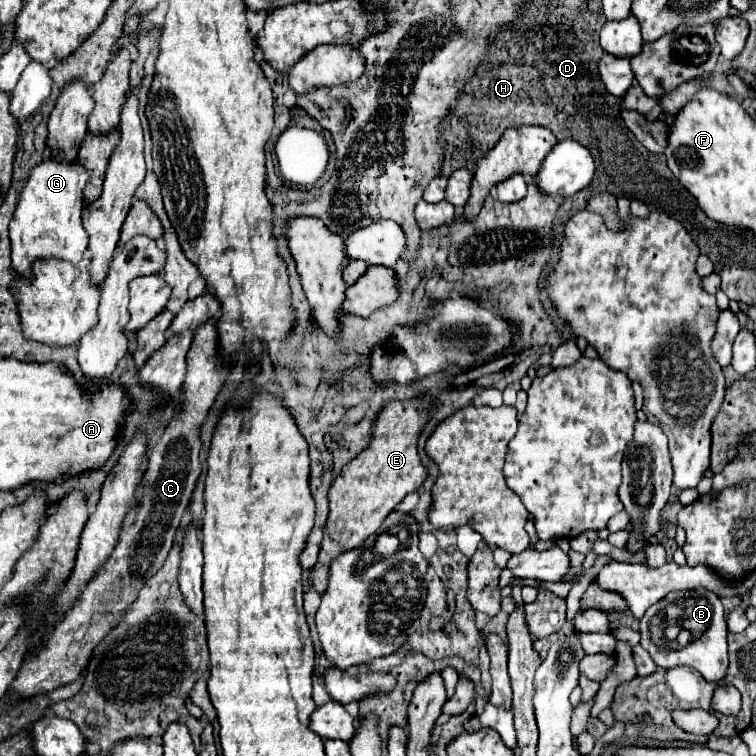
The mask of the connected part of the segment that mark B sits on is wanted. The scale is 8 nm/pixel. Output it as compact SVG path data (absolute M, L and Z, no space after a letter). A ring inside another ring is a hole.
M692 589L688 593L680 593L680 597L670 593L668 597L658 601L656 605L652 605L640 621L640 635L642 635L642 641L640 641L642 647L652 655L652 659L658 667L672 669L678 665L688 665L688 667L694 667L696 671L700 671L702 677L710 683L720 683L728 671L728 643L726 643L728 629L726 629L726 619L724 619L724 607L722 607L718 595L708 589ZM666 601L680 601L680 613L676 609L676 603L666 603ZM662 613L666 613L666 623L674 625L674 629L678 627L680 635L688 633L690 639L684 647L670 649L668 641L664 647Z

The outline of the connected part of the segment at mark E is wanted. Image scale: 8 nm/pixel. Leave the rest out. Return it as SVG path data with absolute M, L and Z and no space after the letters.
M420 395L406 401L384 403L384 409L380 409L372 427L370 445L356 459L344 465L342 473L334 479L328 491L330 513L324 527L320 557L310 579L310 583L316 587L318 593L326 591L330 577L330 563L340 555L340 551L362 545L364 537L376 533L382 521L388 517L388 513L410 491L418 489L428 477L428 471L418 455L418 437L428 419L434 415L436 407L438 407L436 399L428 395Z

